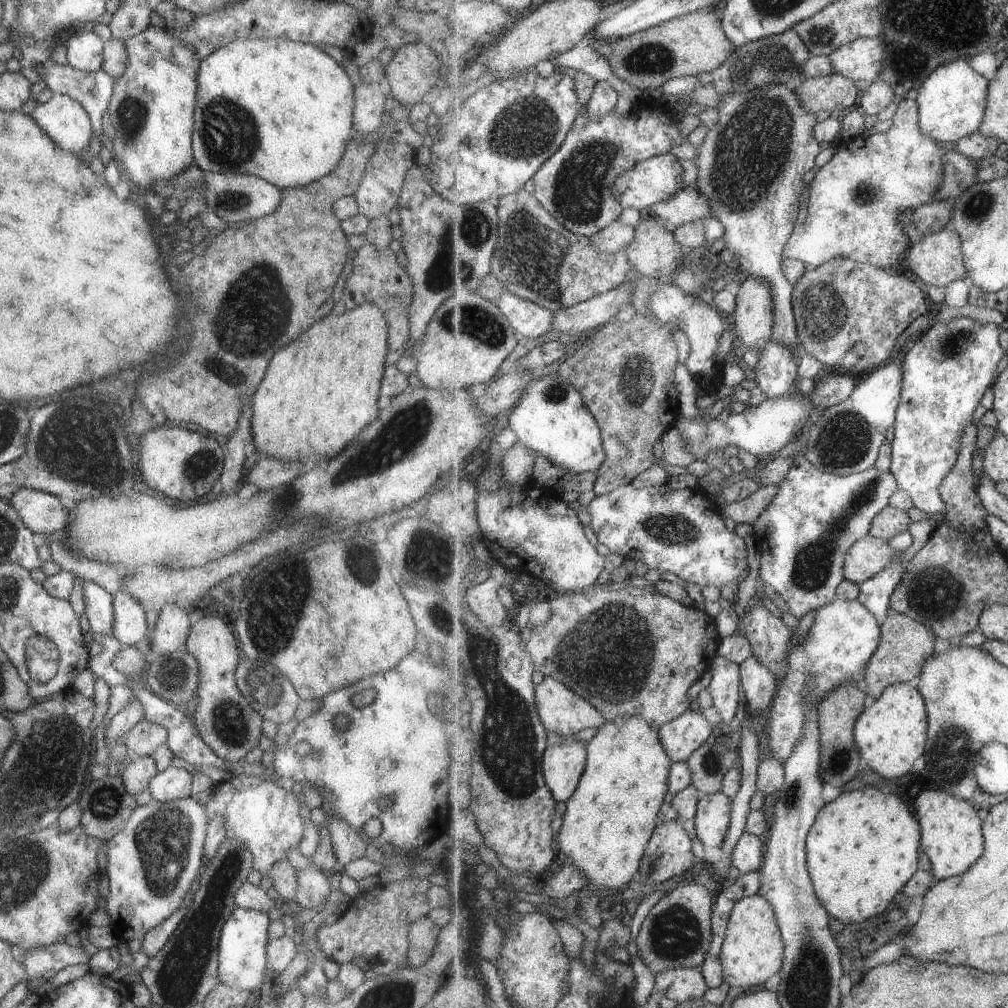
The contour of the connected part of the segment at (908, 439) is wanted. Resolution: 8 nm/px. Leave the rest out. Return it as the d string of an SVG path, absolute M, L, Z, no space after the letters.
M955 318L947 323L935 322L919 336L901 364L903 390L890 438L893 448L891 470L900 489L911 496L917 509L928 515L947 512L947 504L941 496L940 488L957 464L961 438L965 434L963 430L975 422L975 412L981 408L985 392L994 386L993 380L997 376L999 362L1006 356L1000 342L1001 331L996 324L981 325L971 318Z

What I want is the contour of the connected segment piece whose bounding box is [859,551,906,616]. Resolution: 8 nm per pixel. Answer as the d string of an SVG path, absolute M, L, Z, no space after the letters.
M897 551L897 556L895 556L891 568L883 570L877 576L873 576L860 585L860 602L877 616L882 614L887 616L891 612L892 595L899 587L904 578L903 574L906 572L901 554L903 552Z

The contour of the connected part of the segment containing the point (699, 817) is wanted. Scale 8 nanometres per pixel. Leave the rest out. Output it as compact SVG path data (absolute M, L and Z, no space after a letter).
M722 791L701 799L694 824L695 834L703 845L722 848L732 824L732 802L733 798Z

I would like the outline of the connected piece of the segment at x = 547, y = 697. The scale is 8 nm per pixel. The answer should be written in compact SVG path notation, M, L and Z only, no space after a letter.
M553 677L545 678L536 686L536 703L545 728L565 737L577 736L581 730L587 728L600 729L607 722L596 706Z

